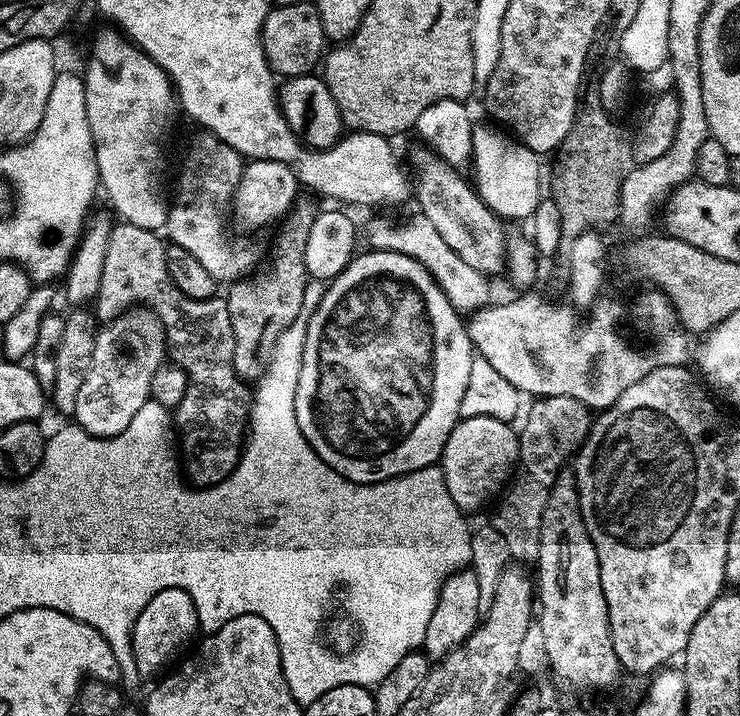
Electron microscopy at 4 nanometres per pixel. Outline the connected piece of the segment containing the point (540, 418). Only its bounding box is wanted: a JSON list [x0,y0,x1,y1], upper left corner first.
[519,396,594,486]

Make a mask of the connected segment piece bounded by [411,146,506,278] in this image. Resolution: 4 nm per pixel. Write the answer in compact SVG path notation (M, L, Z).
M420 146L420 149L413 154L412 168L411 171L414 173L414 200L420 203L419 211L430 220L431 225L438 230L447 246L450 246L451 250L458 254L463 262L474 267L484 276L492 278L495 277L495 272L503 273L506 268L506 235L504 236L502 226L504 224L501 218L480 200L473 185L467 179L464 181L456 173L459 171L453 165L446 163L441 156L436 155L427 146Z

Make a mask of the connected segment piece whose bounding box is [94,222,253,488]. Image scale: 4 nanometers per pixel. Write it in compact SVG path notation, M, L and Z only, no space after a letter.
M120 222L113 227L110 246L106 246L106 262L102 262L102 282L98 286L98 294L94 301L94 316L97 321L107 322L140 305L152 309L152 313L162 322L167 355L171 363L178 365L188 376L186 394L174 410L174 432L178 437L182 472L195 487L211 488L213 484L225 480L240 461L240 454L246 443L246 429L253 393L249 385L241 380L232 368L234 346L227 299L195 300L182 294L182 290L174 286L166 270L165 245L160 244L158 237L156 232L146 230L142 226Z

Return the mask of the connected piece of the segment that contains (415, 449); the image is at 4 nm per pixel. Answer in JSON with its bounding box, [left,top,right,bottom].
[296,251,474,484]

